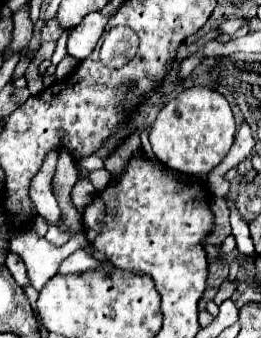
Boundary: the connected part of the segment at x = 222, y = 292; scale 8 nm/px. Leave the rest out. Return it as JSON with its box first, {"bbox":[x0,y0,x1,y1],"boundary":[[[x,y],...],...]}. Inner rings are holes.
{"bbox":[214,280,236,304],"boundary":[[[226,280],[226,282],[222,282],[218,294],[214,296],[214,302],[216,302],[216,304],[222,304],[224,300],[228,300],[228,298],[234,294],[234,288],[236,288],[234,280]]]}

